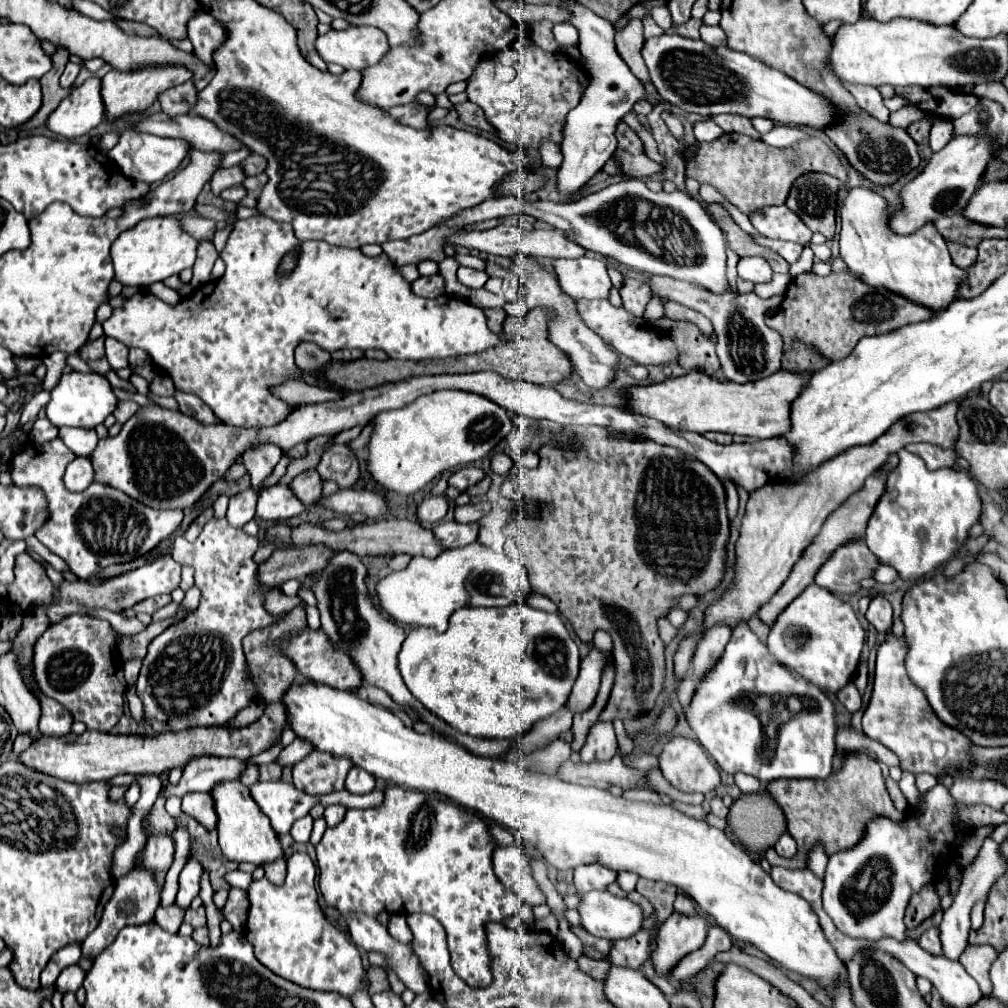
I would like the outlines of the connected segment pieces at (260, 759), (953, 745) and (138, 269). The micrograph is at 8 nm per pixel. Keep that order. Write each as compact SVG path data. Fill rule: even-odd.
M278 743L272 748L260 753L259 755L256 755L249 760L246 761L247 766L250 764L258 764L258 765L263 765L263 764L269 764L273 763L279 756L281 750L283 749L283 746Z
M887 632L885 640L877 648L875 688L867 712L863 714L863 732L871 740L895 752L901 760L903 770L913 774L929 772L933 776L943 776L945 766L969 764L967 752L971 748L971 742L967 742L967 738L959 730L949 728L935 716L925 694L907 676L905 654L907 654L905 638ZM937 744L943 744L943 748L937 748Z
M175 216L141 220L133 228L125 230L111 246L115 278L123 286L149 286L153 282L163 282L165 278L193 266L197 246L199 240L185 232Z

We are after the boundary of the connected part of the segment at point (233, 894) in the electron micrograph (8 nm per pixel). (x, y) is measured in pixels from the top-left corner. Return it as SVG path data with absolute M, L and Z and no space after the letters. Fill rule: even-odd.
M231 888L229 890L229 898L225 902L225 906L221 908L223 920L233 924L233 930L243 930L245 928L245 920L247 920L247 910L249 910L249 900L245 890L239 888Z

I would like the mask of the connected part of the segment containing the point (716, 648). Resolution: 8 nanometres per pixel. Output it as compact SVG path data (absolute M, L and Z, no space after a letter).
M717 624L717 626L711 626L701 636L693 656L693 674L697 680L701 680L715 666L715 660L719 660L719 656L723 654L723 648L731 638L731 632L733 628L729 624Z

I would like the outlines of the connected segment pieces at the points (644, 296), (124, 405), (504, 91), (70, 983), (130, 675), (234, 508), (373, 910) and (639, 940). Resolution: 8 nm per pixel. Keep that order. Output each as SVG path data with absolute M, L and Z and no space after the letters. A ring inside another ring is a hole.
M625 276L623 278L623 286L621 286L619 292L621 292L621 298L623 298L623 308L629 310L633 316L641 318L647 302L651 300L649 284Z
M117 402L117 408L113 410L113 416L115 416L115 420L117 420L119 424L123 424L123 422L127 422L129 416L133 416L139 408L141 408L141 406L137 406L135 402Z
M531 46L529 50L509 48L483 58L469 78L467 94L473 104L483 108L501 140L525 150L537 150L543 138L561 142L565 116L579 104L587 84L589 76L575 60Z
M75 964L75 966L67 966L67 968L59 974L55 986L57 986L61 992L77 992L77 988L83 984L83 978L85 978L85 972L83 972L77 964Z
M127 660L123 662L123 674L127 686L135 685L142 666L142 660Z
M248 489L231 496L227 508L227 522L233 528L241 528L245 522L255 518L258 494L253 489Z
M401 786L387 788L387 798L379 808L371 810L347 810L339 826L327 828L321 842L317 844L317 864L319 864L319 888L329 906L335 906L349 924L349 934L355 946L365 950L377 950L389 956L389 962L403 984L415 992L429 990L429 975L419 964L410 944L397 942L389 932L375 932L375 914L405 910L405 912L425 912L435 916L445 932L451 952L451 966L469 986L489 986L493 976L487 956L487 922L501 922L517 914L525 902L511 890L507 890L493 872L491 856L495 842L489 834L487 822L479 816L455 806L437 794L425 794L407 790Z
M655 926L651 930L637 932L635 936L613 940L609 950L611 964L619 964L625 968L639 968L649 958L649 940L655 934Z

